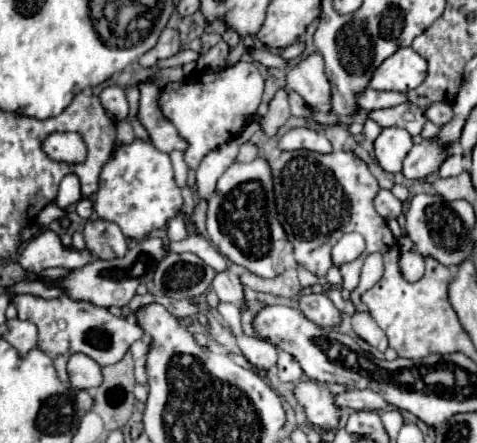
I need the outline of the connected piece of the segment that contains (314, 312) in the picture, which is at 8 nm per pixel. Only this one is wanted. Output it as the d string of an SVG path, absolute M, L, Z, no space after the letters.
M305 294L301 296L301 312L317 326L337 326L341 324L341 312L329 300L327 294Z

